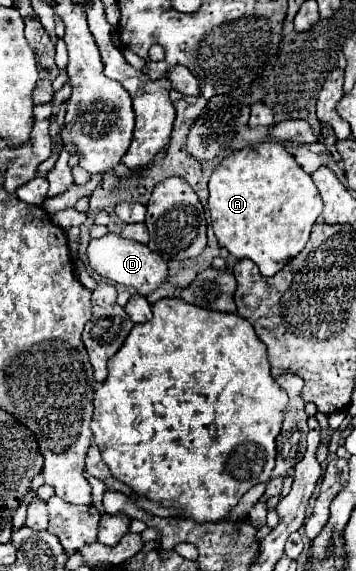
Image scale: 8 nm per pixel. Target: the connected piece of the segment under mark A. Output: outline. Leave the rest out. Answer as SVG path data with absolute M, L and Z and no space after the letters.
M264 141L254 147L244 147L224 157L212 171L208 187L208 207L212 213L214 235L218 237L220 247L228 249L236 259L252 259L264 277L276 275L304 249L310 229L322 213L322 199L312 177L294 161L284 145L276 141Z

